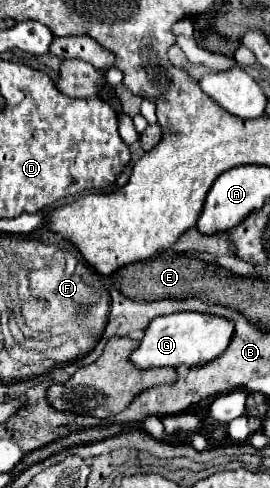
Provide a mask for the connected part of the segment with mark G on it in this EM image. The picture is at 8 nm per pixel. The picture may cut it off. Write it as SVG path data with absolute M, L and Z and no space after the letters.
M172 313L164 317L156 317L144 331L140 345L130 353L130 363L136 369L152 369L152 367L196 367L210 363L212 359L220 357L230 339L232 339L234 325L224 317L202 315L202 313Z

